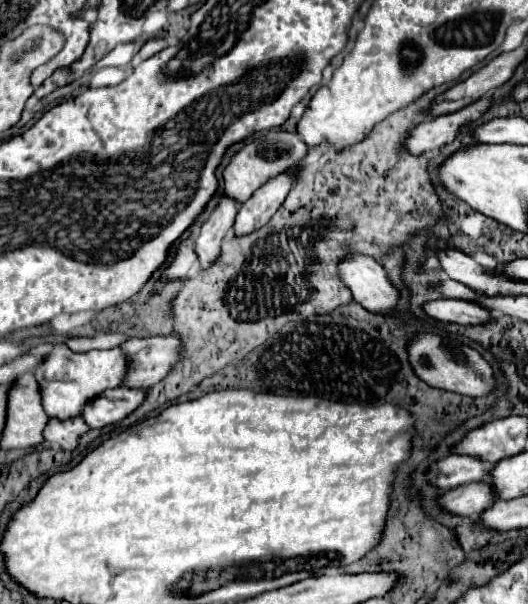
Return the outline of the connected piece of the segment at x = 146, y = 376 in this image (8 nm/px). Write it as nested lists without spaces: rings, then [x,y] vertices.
[[[174,337],[128,339],[120,345],[120,349],[124,349],[124,355],[130,359],[122,385],[130,389],[148,389],[162,381],[170,367],[178,361],[180,341]]]

